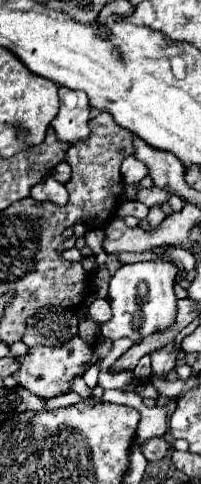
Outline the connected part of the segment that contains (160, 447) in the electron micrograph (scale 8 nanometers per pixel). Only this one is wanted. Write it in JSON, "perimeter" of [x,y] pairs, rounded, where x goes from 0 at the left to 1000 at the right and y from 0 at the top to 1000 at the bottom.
{"perimeter":[[[756,905],[706,921],[706,938],[726,942],[726,950],[756,950],[756,955],[806,950],[836,938],[836,930],[846,930],[846,921],[816,905]]]}

